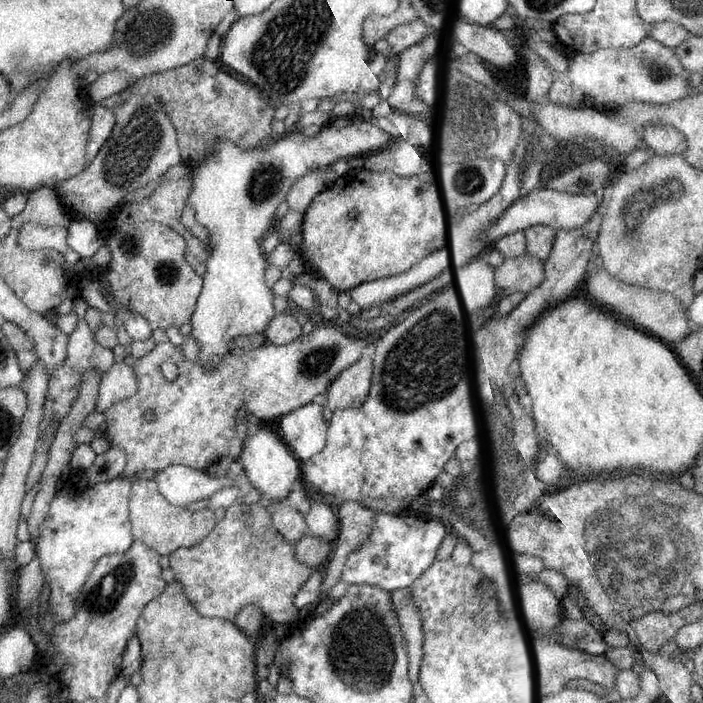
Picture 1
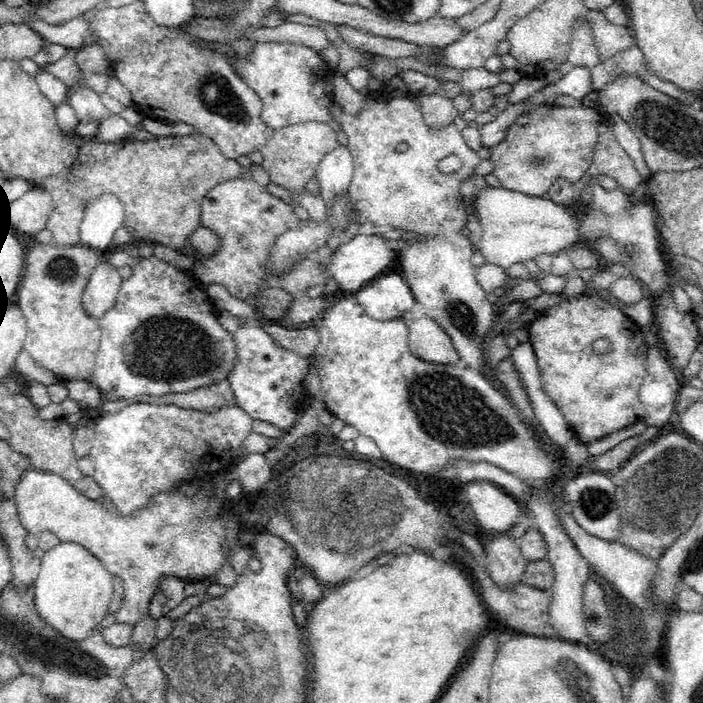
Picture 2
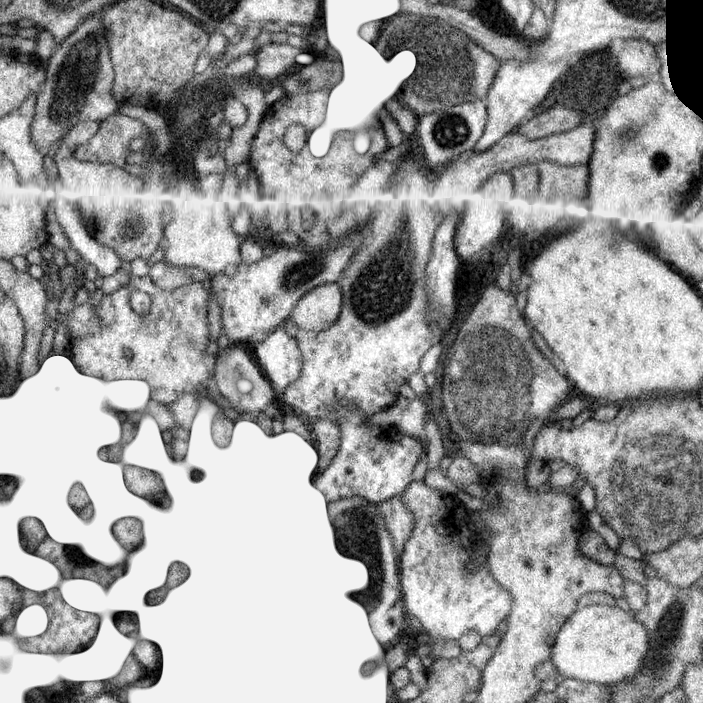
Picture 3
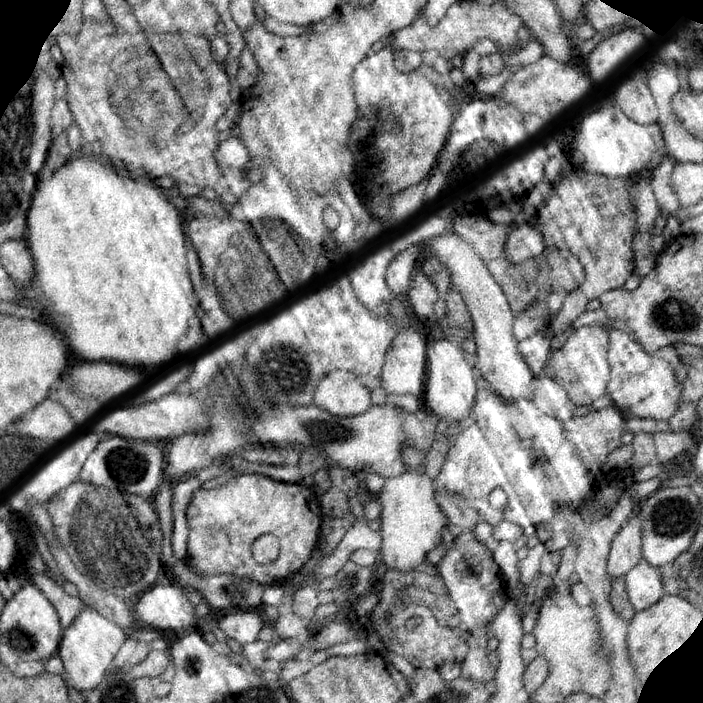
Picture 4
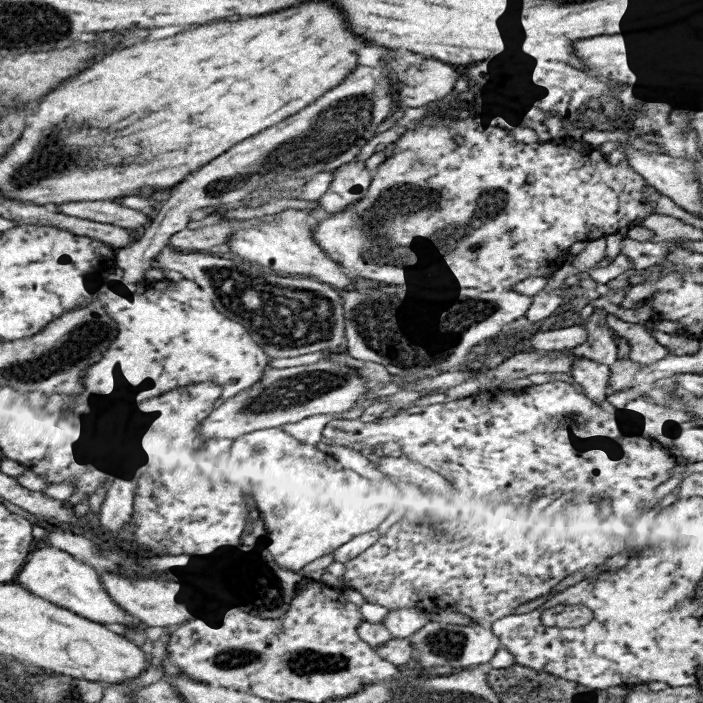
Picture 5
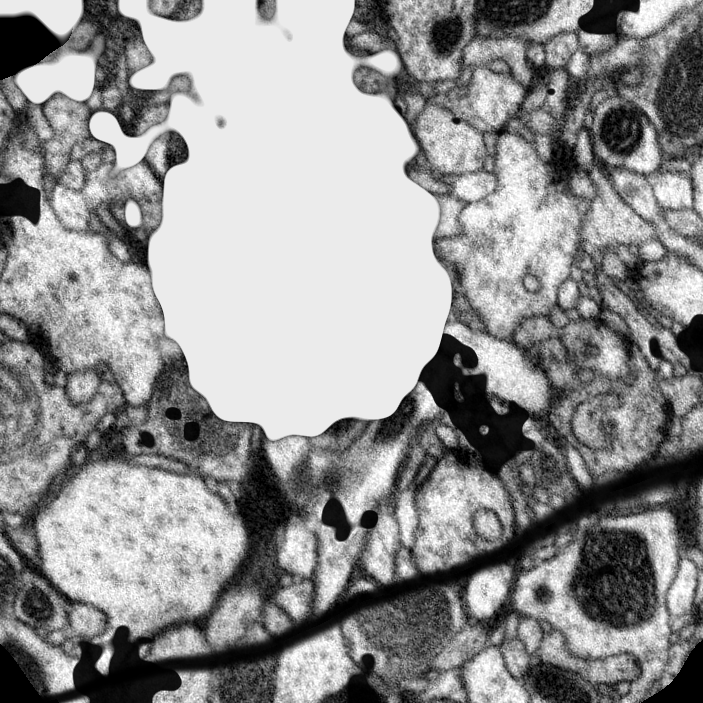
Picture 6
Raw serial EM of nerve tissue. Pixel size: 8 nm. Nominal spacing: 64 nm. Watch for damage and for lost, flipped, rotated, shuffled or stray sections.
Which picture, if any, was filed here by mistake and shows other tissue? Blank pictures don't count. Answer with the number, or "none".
5

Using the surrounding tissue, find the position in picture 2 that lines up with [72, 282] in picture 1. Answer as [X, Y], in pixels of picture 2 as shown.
[535, 69]

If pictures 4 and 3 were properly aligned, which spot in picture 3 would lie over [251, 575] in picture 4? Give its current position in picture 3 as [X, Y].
[294, 104]

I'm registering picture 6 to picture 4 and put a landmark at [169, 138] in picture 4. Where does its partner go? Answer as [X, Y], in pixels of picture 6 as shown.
[43, 426]

